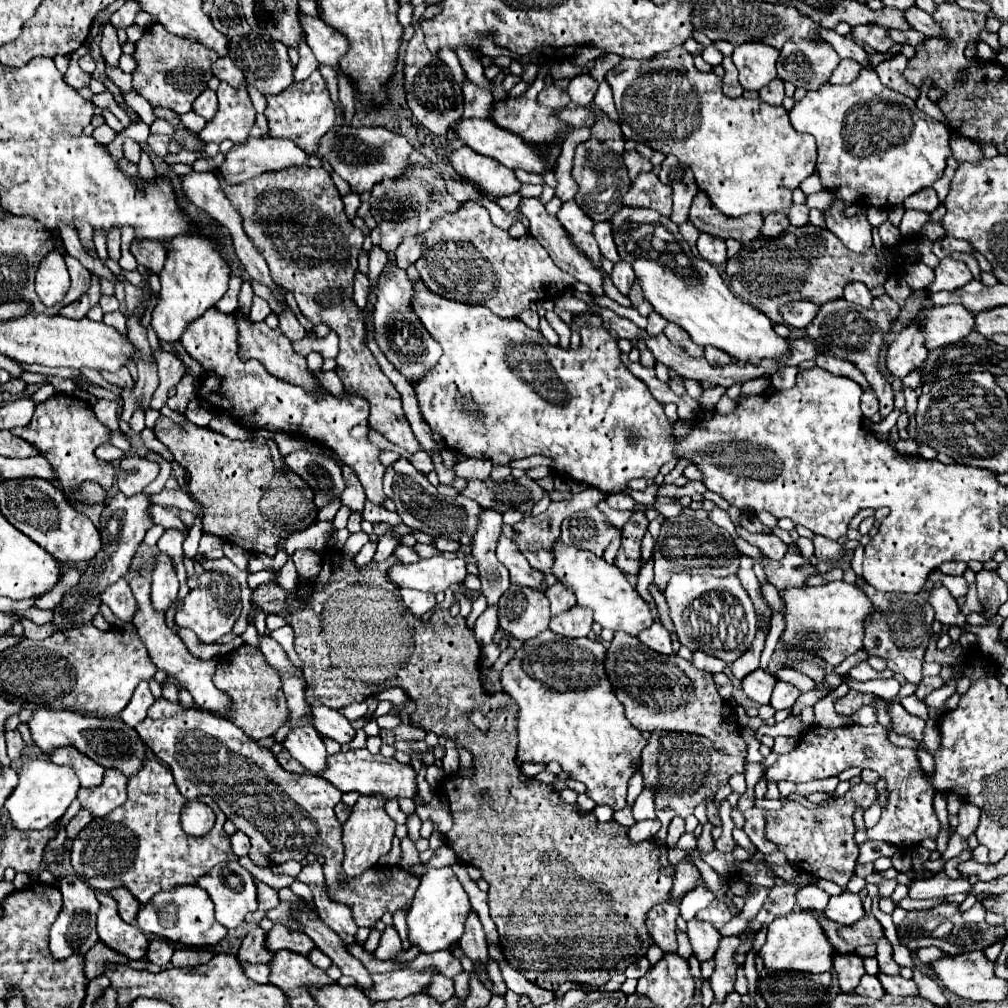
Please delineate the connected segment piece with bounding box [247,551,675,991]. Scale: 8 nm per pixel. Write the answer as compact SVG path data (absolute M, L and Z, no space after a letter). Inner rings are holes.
M325 551L321 557L325 559L321 559L321 573L317 577L297 577L297 585L307 583L309 591L303 597L299 597L297 591L293 593L299 601L299 611L295 615L287 611L289 591L279 587L277 579L273 579L253 591L247 621L253 623L257 609L265 611L265 615L273 613L287 619L295 631L295 651L305 663L303 677L309 703L343 709L347 707L347 687L359 687L355 691L363 691L365 697L391 687L401 687L415 703L415 711L411 713L413 727L457 741L473 755L473 775L459 769L457 773L447 775L441 783L453 815L453 827L445 833L445 843L463 863L477 867L483 879L491 885L489 911L509 963L519 967L533 985L557 991L565 981L603 987L613 973L621 973L629 963L645 957L653 943L651 933L647 937L647 913L657 903L669 901L673 891L675 867L667 859L667 847L661 847L653 839L639 843L629 841L627 827L621 827L617 821L601 823L593 813L579 813L577 805L561 801L559 791L555 791L553 785L539 783L521 773L515 759L517 703L503 691L489 695L481 687L481 647L475 641L473 629L467 627L467 621L461 615L451 617L449 611L443 609L435 611L429 621L423 621L405 607L399 597L399 587L389 579L389 569L401 563L395 555L387 557L383 565L369 563L365 567L357 567L355 561L347 559L341 551ZM467 709L477 709L489 717L489 733L481 733L471 725ZM655 849L661 851L659 859L651 859Z

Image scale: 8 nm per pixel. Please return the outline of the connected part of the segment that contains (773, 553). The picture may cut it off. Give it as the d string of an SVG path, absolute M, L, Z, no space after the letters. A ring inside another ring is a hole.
M736 527L736 532L741 535L741 538L745 541L749 541L751 545L759 547L759 551L769 557L769 559L783 559L785 551L787 551L787 545L777 537L777 535L771 535L771 533L749 533L747 529L742 527Z

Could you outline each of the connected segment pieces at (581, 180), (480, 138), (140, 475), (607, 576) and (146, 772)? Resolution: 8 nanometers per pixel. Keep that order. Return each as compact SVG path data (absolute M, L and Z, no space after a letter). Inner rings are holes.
M599 111L597 113L597 123L591 127L591 139L585 143L579 143L575 149L575 163L573 163L573 179L579 187L575 195L575 203L583 207L585 215L593 219L595 223L599 221L609 221L615 211L619 211L621 205L621 195L627 191L631 185L627 167L623 167L623 133L617 123L611 123L609 117ZM587 151L591 151L591 157L587 157Z
M459 119L459 121L453 123L453 131L473 151L477 151L479 155L491 157L491 159L499 161L501 165L505 165L509 169L523 169L523 171L529 171L529 173L541 173L541 171L547 171L549 169L549 161L555 163L559 153L561 153L559 145L553 145L549 149L549 155L545 157L545 155L541 155L541 151L537 151L531 145L523 143L523 139L519 139L511 131L503 131L501 127L495 127L495 123L491 123L489 119Z
M129 455L115 461L115 475L119 491L131 497L141 493L151 481L155 481L155 477L159 475L159 463L139 455Z
M561 541L555 545L553 553L555 565L551 567L551 573L557 577L557 581L567 583L567 587L575 591L579 605L593 609L593 617L601 627L611 631L625 631L629 635L639 635L643 629L651 627L653 615L649 603L633 589L633 585L615 565L609 565L605 559L591 555L591 551L567 547Z
M145 759L141 769L129 779L127 791L129 791L129 797L123 803L123 807L117 807L115 811L111 811L103 819L93 819L73 839L71 865L73 865L75 873L79 877L83 877L93 889L111 891L115 887L127 887L133 893L133 897L141 905L145 905L145 903L151 901L151 897L157 891L167 891L167 889L171 889L175 885L195 885L197 879L201 875L205 875L211 867L215 867L219 863L237 861L237 857L233 855L233 851L229 847L229 835L223 831L225 815L219 811L217 803L211 797L199 795L197 799L213 809L213 813L215 813L215 827L209 833L201 835L201 837L187 835L181 829L181 825L179 825L179 795L181 793L179 793L175 781L173 781L173 775L171 775L169 767L161 765L159 761Z

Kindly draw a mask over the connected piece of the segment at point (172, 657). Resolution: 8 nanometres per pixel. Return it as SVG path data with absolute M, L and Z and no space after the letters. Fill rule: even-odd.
M135 577L129 581L129 589L137 601L137 611L135 611L135 617L133 617L133 625L137 627L137 635L141 637L141 641L145 643L147 651L149 651L149 657L155 661L155 665L163 671L167 671L167 675L175 675L177 677L177 683L181 687L185 687L193 699L195 699L195 705L199 709L207 709L207 711L213 711L213 713L225 713L229 709L229 699L223 691L219 691L215 685L213 685L213 679L211 675L215 673L215 667L217 667L217 659L209 659L209 661L203 661L203 659L197 659L189 653L189 649L183 645L181 637L177 633L173 633L167 623L165 623L165 615L161 611L155 611L153 605L151 605L151 583L149 579L143 579L143 577Z

